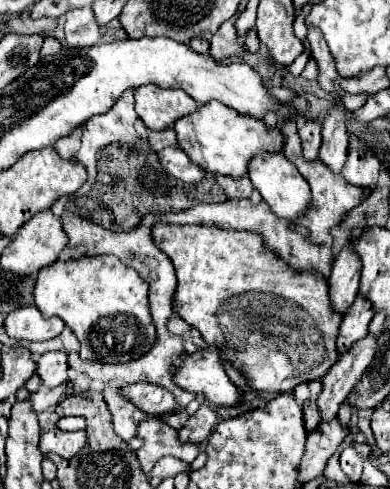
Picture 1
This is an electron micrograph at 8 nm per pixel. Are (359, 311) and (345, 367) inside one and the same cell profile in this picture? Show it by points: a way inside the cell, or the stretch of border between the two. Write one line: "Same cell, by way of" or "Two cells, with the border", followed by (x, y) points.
Two cells, with the border (339, 357), (344, 356), (347, 351), (350, 351), (352, 344), (362, 340), (369, 333)

